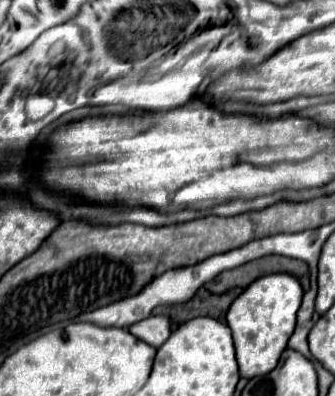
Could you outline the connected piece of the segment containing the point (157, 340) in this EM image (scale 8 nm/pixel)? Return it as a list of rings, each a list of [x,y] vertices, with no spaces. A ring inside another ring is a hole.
[[[151,316],[151,318],[145,318],[143,322],[137,322],[135,326],[131,326],[129,332],[133,336],[137,336],[139,340],[147,342],[149,346],[159,348],[171,336],[171,322],[167,316]]]

